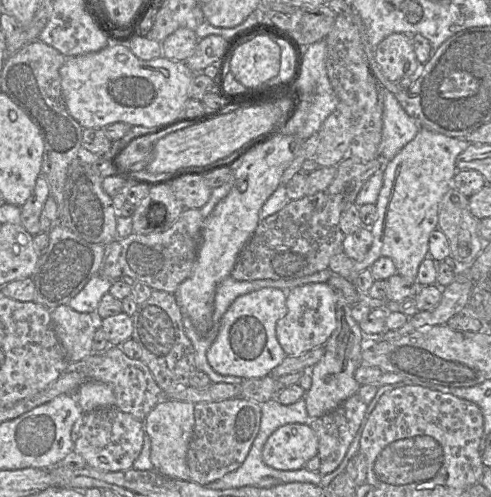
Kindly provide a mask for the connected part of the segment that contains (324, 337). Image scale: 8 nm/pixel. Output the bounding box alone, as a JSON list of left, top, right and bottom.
[276,283,337,356]

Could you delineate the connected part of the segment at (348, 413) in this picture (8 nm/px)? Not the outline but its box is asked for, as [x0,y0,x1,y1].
[309,394,367,475]

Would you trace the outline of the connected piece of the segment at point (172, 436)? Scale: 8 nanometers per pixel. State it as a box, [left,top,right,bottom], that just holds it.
[144,398,195,480]

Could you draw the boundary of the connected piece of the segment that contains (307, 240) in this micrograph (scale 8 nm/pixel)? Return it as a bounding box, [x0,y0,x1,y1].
[230,156,385,281]

